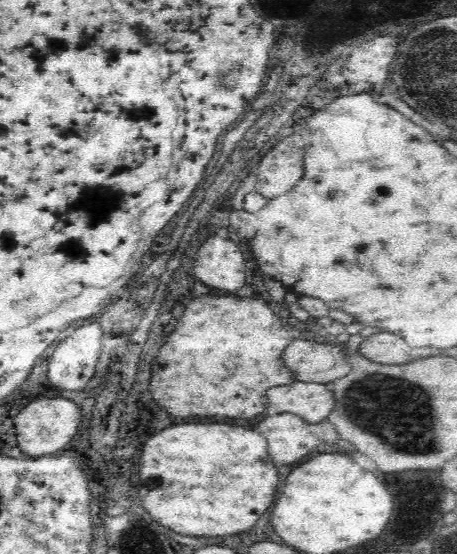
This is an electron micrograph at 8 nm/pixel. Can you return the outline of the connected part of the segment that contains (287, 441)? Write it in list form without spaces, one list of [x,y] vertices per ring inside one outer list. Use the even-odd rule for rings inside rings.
[[[281,413],[265,417],[257,431],[267,437],[267,451],[273,457],[275,465],[291,465],[315,451],[323,443],[307,429],[306,422],[293,413]]]

